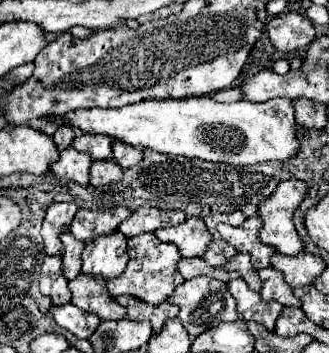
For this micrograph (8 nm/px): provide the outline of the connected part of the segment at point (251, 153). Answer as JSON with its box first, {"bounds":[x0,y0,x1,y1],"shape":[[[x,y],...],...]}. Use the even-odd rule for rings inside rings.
{"bounds":[63,96,301,166],"shape":[[[199,96],[185,100],[141,100],[121,108],[77,110],[65,114],[63,124],[91,134],[107,134],[137,148],[245,166],[271,160],[289,160],[299,152],[301,144],[295,136],[293,112],[295,108],[289,98],[275,98],[263,104],[243,100],[221,104],[211,96]]]}

